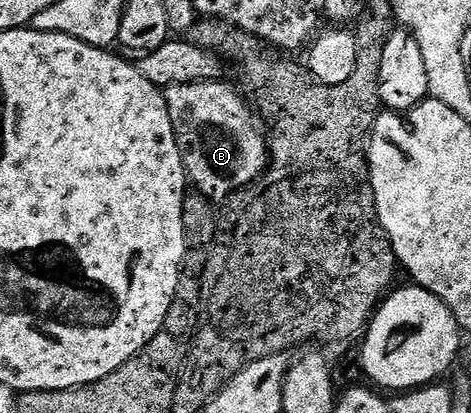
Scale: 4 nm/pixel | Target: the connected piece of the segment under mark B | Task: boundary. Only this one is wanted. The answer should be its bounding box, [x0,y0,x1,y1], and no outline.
[163,81,270,203]

